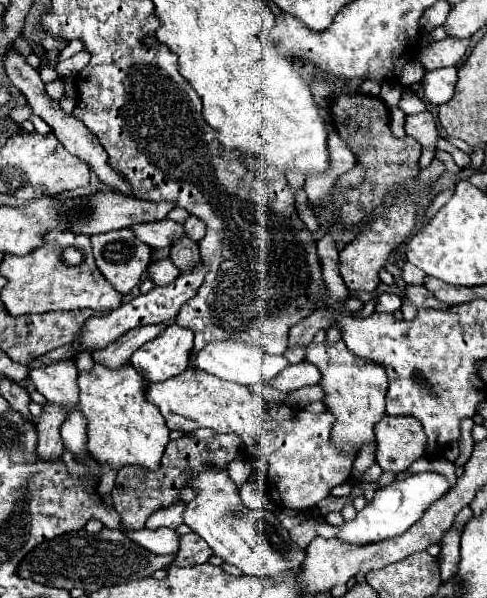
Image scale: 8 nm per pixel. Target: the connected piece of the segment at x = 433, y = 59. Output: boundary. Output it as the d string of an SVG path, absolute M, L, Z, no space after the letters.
M445 38L441 42L431 44L427 50L421 52L419 60L425 66L425 70L435 70L435 68L445 68L445 66L455 66L463 60L465 52L469 48L469 40L463 38Z

